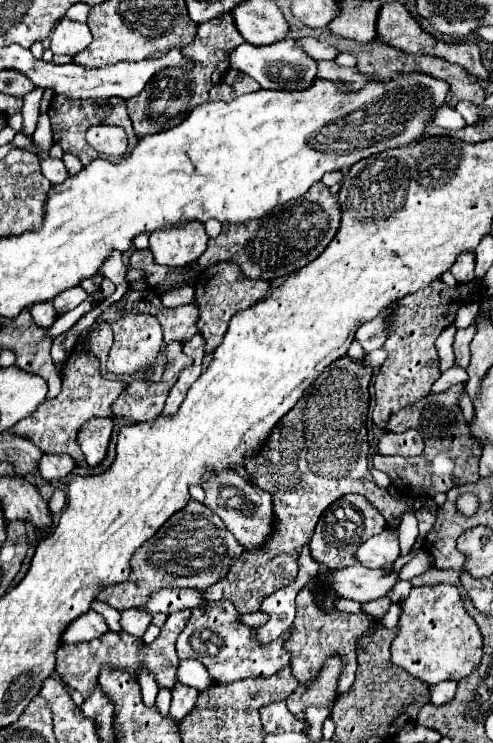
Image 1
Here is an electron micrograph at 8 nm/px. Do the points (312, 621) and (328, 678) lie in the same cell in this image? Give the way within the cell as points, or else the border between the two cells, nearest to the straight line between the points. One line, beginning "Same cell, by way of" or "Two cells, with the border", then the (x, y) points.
Two cells, with the border (299, 682), (307, 683), (315, 679), (319, 668), (322, 668), (325, 660), (332, 655), (340, 654), (343, 657), (343, 669), (338, 679), (339, 694)

